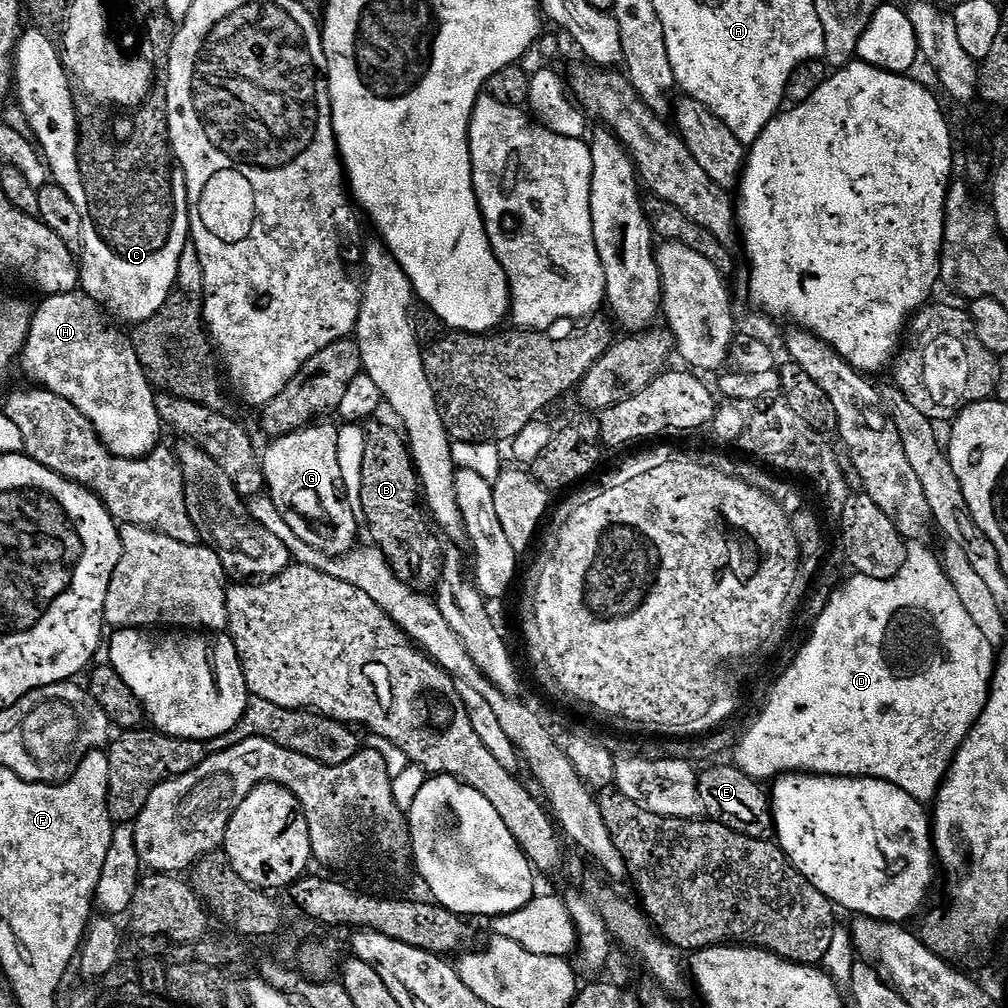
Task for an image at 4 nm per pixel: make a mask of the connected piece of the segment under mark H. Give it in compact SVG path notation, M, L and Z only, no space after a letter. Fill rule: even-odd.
M83 291L63 292L60 296L50 296L39 302L40 308L38 304L32 313L32 325L22 353L24 372L32 379L31 383L66 398L66 402L75 406L92 423L100 441L116 456L138 460L154 451L161 443L162 431L158 410L155 409L157 393L142 370L142 362L138 362L131 339L112 328L113 321L104 309Z

